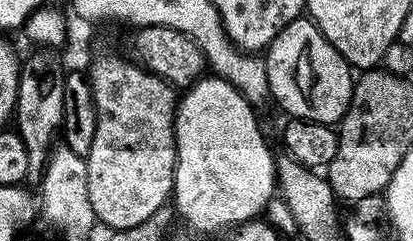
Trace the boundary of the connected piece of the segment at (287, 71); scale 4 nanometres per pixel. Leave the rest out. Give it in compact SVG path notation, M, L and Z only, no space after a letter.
M309 16L288 23L265 50L264 60L273 100L278 100L279 107L287 109L291 118L325 125L341 122L354 90L355 78L350 77L352 66L328 43Z

